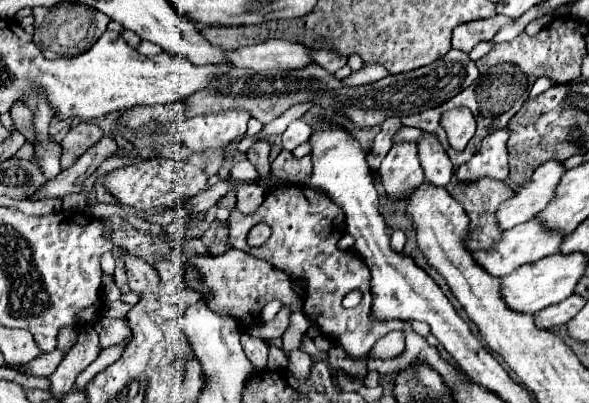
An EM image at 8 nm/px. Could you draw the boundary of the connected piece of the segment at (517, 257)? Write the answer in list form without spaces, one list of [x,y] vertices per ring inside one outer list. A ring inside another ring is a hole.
[[[537,218],[529,220],[529,222],[523,222],[511,230],[505,230],[503,236],[499,240],[495,240],[495,244],[489,248],[489,250],[477,250],[473,252],[473,258],[477,260],[477,264],[481,264],[481,268],[485,268],[491,276],[495,278],[501,278],[513,270],[517,270],[519,266],[523,264],[531,264],[543,256],[549,256],[549,254],[557,254],[559,252],[559,246],[561,246],[563,238],[561,234],[557,232],[549,232],[545,226],[539,224]]]

